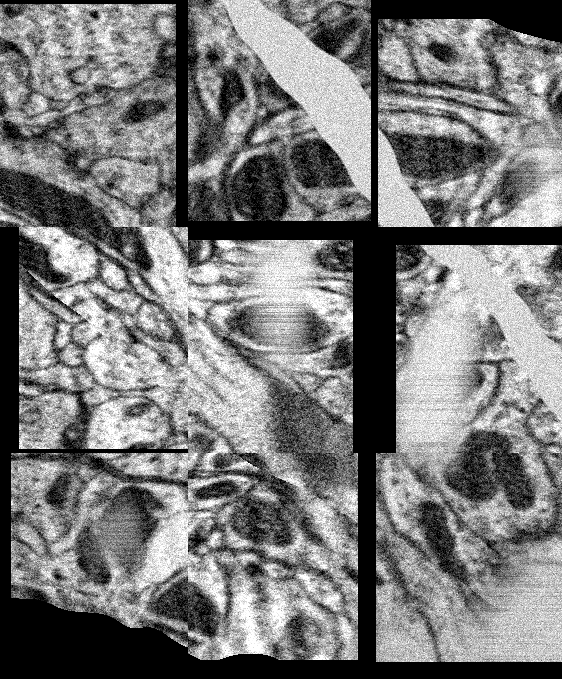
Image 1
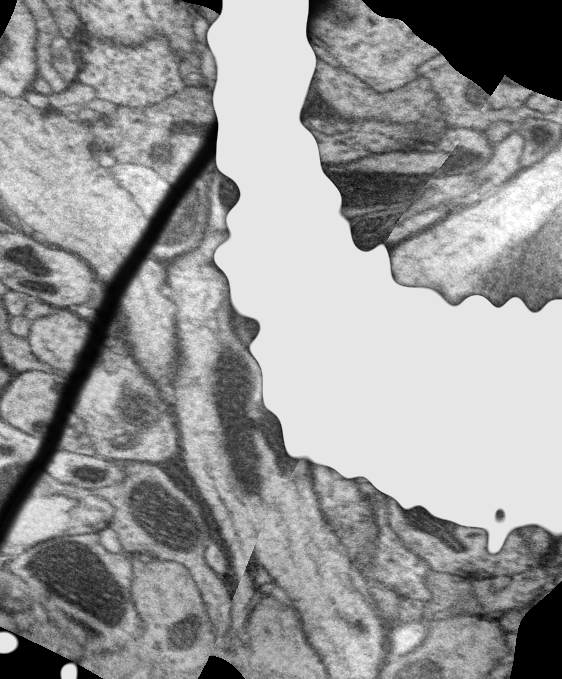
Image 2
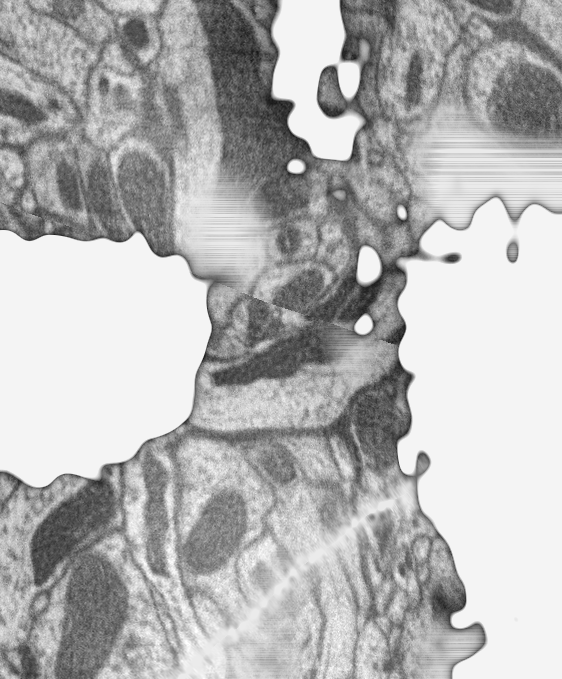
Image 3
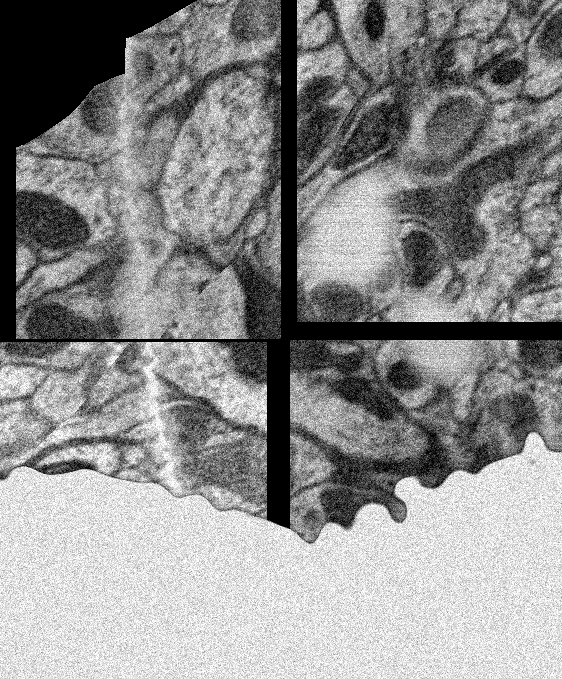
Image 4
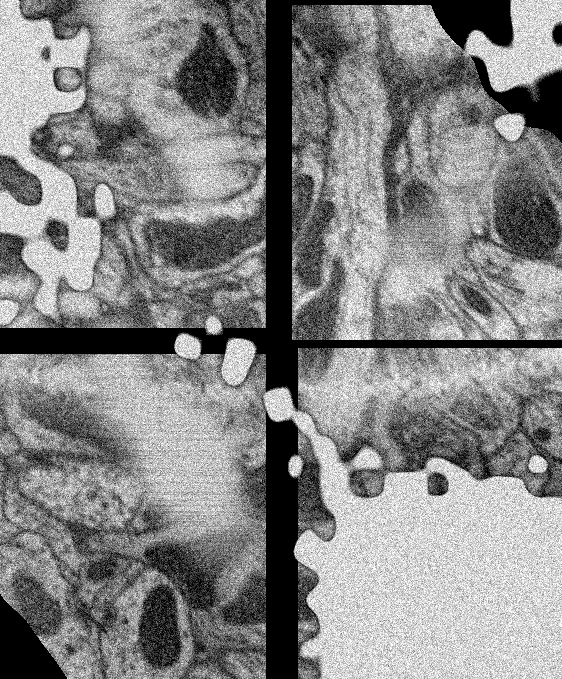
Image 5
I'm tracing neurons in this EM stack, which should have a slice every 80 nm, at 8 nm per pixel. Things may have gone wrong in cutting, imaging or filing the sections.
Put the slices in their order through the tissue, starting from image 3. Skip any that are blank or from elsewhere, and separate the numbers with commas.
3, 4, 5, 2, 1

